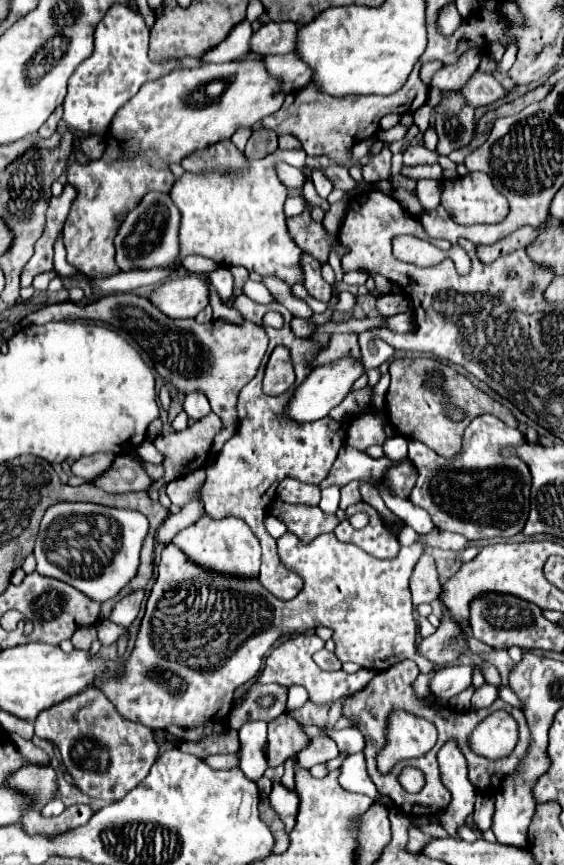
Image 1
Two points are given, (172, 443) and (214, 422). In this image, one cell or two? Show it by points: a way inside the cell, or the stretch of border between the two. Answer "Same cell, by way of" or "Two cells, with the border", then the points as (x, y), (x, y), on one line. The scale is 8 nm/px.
Same cell, by way of (193, 437)

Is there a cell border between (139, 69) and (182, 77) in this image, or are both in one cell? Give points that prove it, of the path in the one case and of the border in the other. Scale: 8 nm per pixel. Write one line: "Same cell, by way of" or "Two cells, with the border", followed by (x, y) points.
Two cells, with the border (106, 136), (110, 123), (115, 118), (118, 109), (134, 97), (144, 83), (163, 77), (178, 67), (194, 68), (200, 67), (203, 64)

